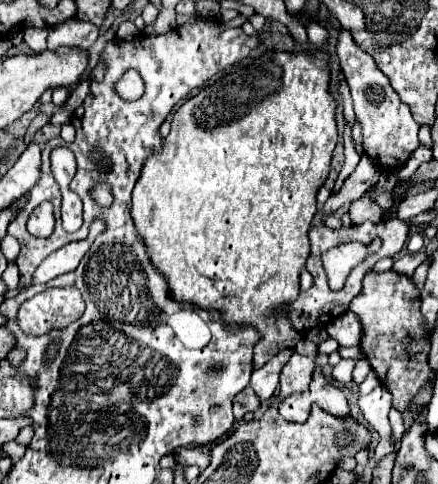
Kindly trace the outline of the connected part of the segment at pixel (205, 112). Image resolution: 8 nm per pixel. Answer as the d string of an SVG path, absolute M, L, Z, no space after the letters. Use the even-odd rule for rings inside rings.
M266 51L260 59L254 59L250 65L240 67L228 75L222 75L208 87L204 87L198 95L190 97L172 117L170 135L162 141L162 149L156 155L150 155L142 165L140 177L132 191L132 217L136 223L138 233L142 235L146 249L150 253L152 263L166 275L172 299L182 303L194 303L199 308L209 311L222 311L226 323L236 325L252 325L262 333L262 341L256 343L254 349L254 367L262 367L268 363L276 353L282 349L296 345L302 335L296 333L288 319L286 319L286 305L278 307L280 303L294 301L300 293L298 275L304 267L310 251L308 231L312 225L312 217L316 213L316 193L324 185L330 173L332 151L338 143L338 127L336 127L336 101L330 93L330 63L328 51L300 51L300 53L286 53L286 51Z

